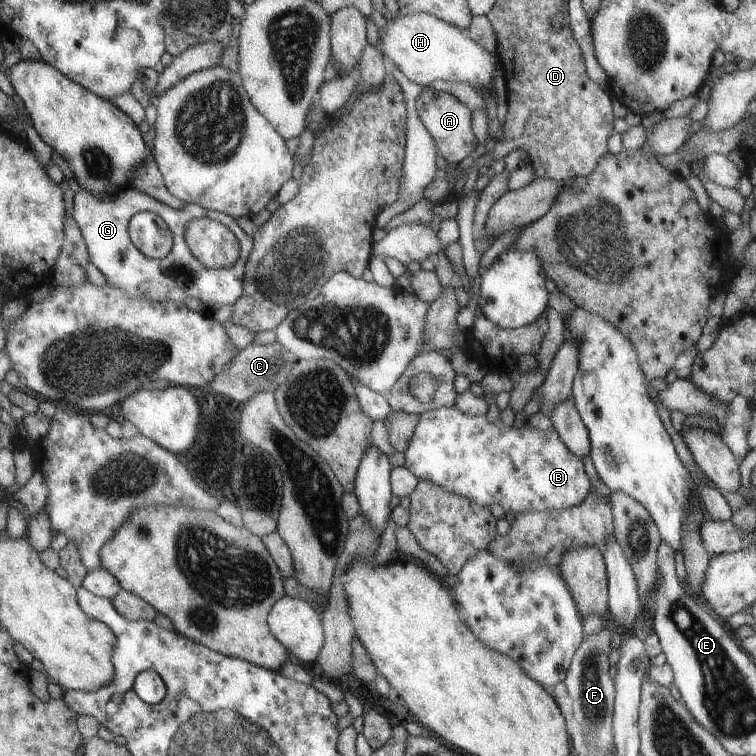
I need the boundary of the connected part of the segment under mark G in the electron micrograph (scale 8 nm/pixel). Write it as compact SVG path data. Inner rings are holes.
M128 186L120 193L113 195L99 195L82 188L76 194L75 201L75 219L80 223L87 238L93 263L101 269L110 286L121 288L134 297L147 297L158 302L184 302L184 298L196 298L215 308L225 304L234 304L242 296L245 266L253 250L253 236L246 234L236 223L236 219L230 215L205 209L196 203L186 203L182 208L175 209L144 194L134 186ZM142 211L155 212L161 216L173 232L173 245L166 258L150 258L133 245L128 231L129 220L132 215ZM202 217L225 224L239 238L241 254L231 267L207 269L190 252L184 240L185 224L190 219Z

